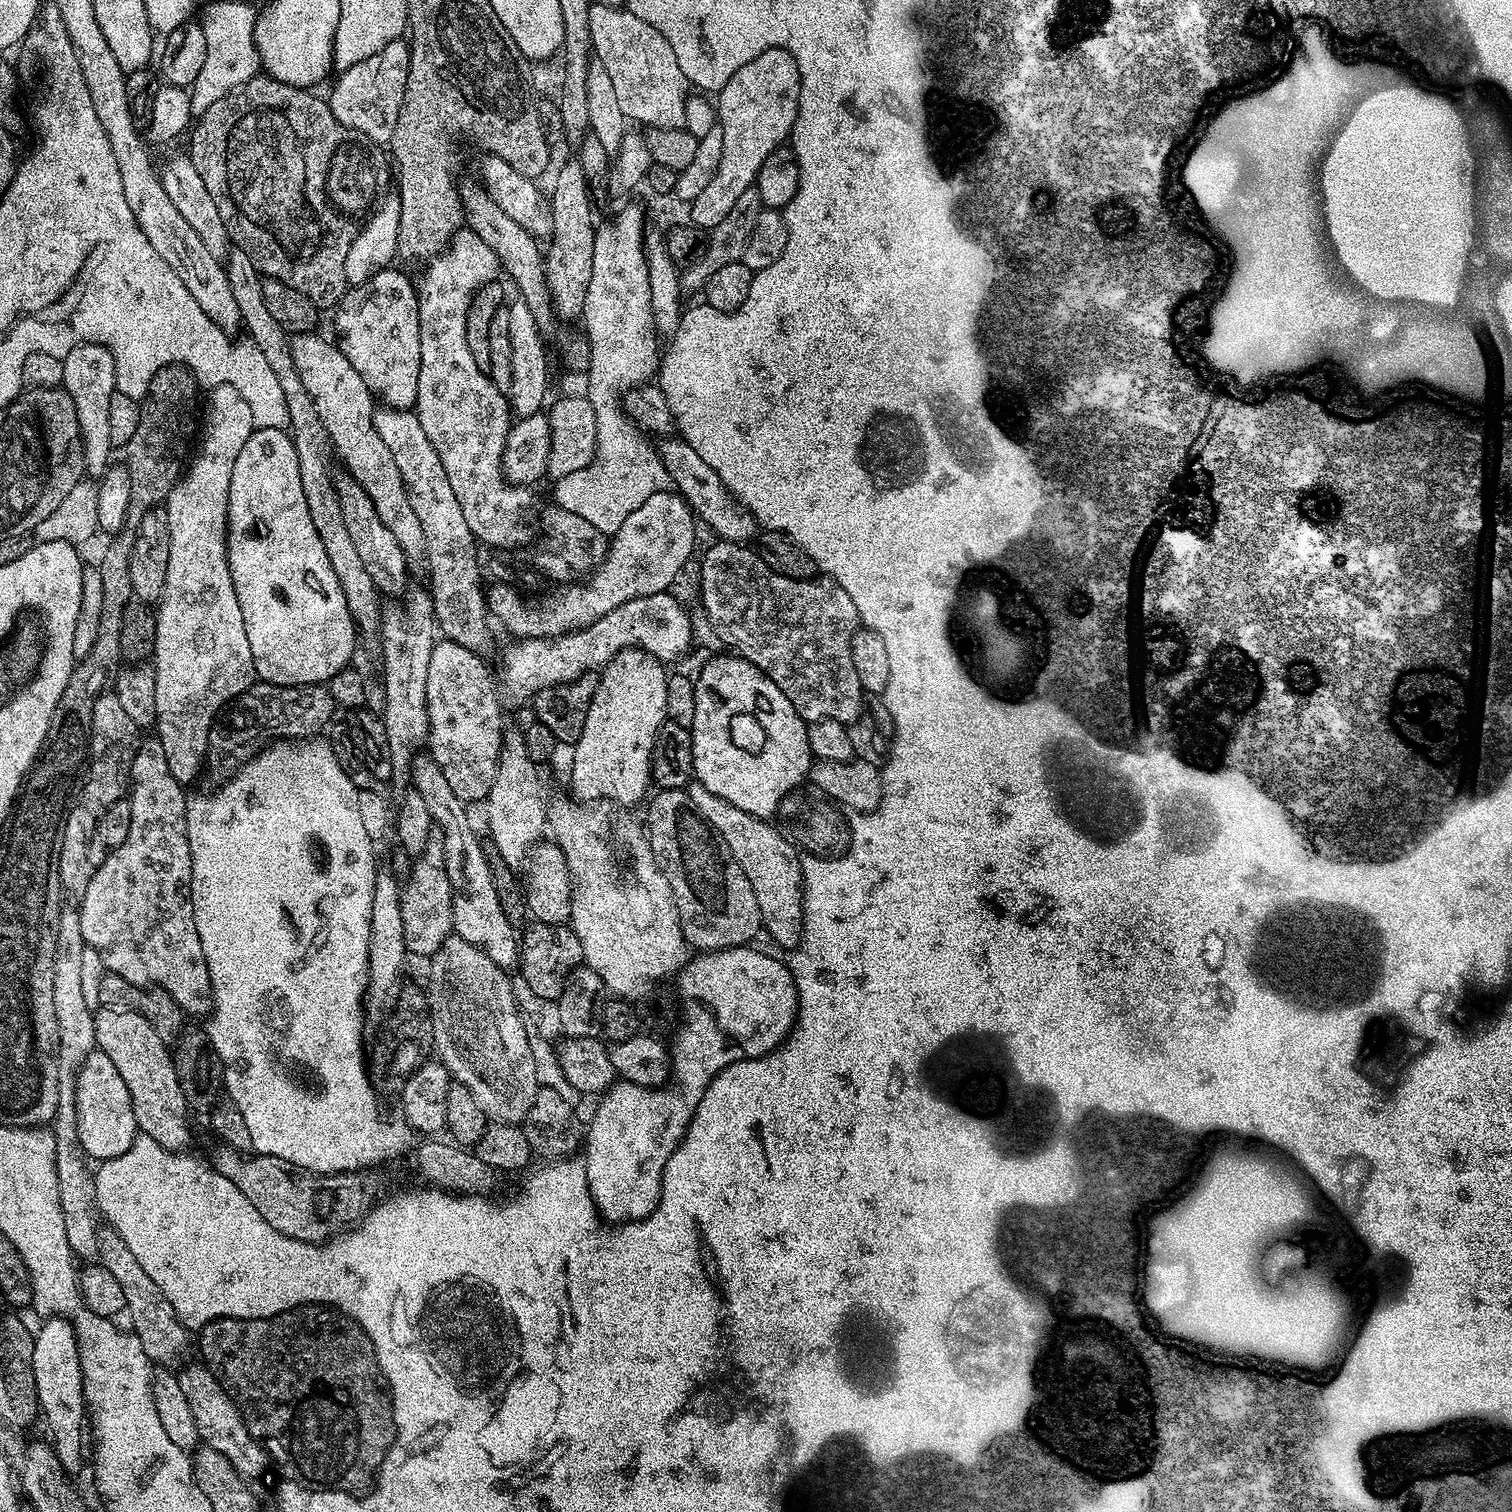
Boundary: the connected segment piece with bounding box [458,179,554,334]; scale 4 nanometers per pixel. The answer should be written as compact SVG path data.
M461 179L458 187L460 190L460 206L464 210L464 220L467 227L477 236L477 238L500 260L500 267L510 279L516 283L519 299L523 300L526 306L530 306L530 314L534 314L534 322L539 326L541 333L548 334L554 321L554 312L550 307L550 297L548 295L548 286L544 283L544 258L545 253L539 248L537 237L522 230L514 218L509 218L506 210L490 198L490 194L484 188L483 183L466 181Z

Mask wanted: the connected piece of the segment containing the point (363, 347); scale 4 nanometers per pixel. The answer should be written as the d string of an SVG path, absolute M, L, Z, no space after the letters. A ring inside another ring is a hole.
M396 266L384 268L374 278L361 284L351 285L344 297L334 309L336 315L336 336L334 343L342 354L346 354L346 362L362 374L362 382L371 390L373 397L381 405L390 408L415 409L418 398L418 366L422 362L422 342L420 341L420 323L418 322L417 285Z

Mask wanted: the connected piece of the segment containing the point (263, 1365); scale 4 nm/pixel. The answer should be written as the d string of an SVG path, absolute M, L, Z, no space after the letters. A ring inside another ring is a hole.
M302 1304L298 1308L289 1308L283 1312L275 1312L267 1318L241 1318L238 1316L220 1316L211 1320L204 1328L199 1329L200 1356L205 1368L209 1368L214 1378L230 1394L230 1398L244 1415L246 1426L250 1430L253 1440L259 1440L264 1445L264 1451L273 1465L280 1467L285 1481L299 1482L304 1486L311 1486L316 1490L331 1490L333 1492L348 1492L352 1496L361 1497L373 1487L377 1479L382 1462L387 1460L388 1451L393 1440L396 1439L396 1430L392 1426L392 1398L388 1394L388 1386L384 1383L384 1376L376 1361L376 1351L370 1338L358 1326L358 1322L351 1316L340 1312L326 1304Z

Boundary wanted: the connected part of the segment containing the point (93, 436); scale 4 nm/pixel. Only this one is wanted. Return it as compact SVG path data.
M79 344L62 359L64 361L62 386L74 400L80 437L84 443L84 471L89 477L99 478L104 475L104 469L109 467L108 455L113 455L114 452L110 442L110 398L118 391L118 374L114 370L114 358L110 350L106 350L106 346Z

